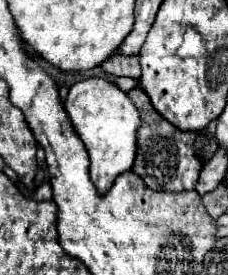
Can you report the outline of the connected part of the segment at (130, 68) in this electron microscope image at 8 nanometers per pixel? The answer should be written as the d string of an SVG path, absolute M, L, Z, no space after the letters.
M113 54L111 58L107 58L101 66L105 72L115 74L115 76L131 76L131 78L139 78L141 76L141 64L139 64L139 56L131 54Z

